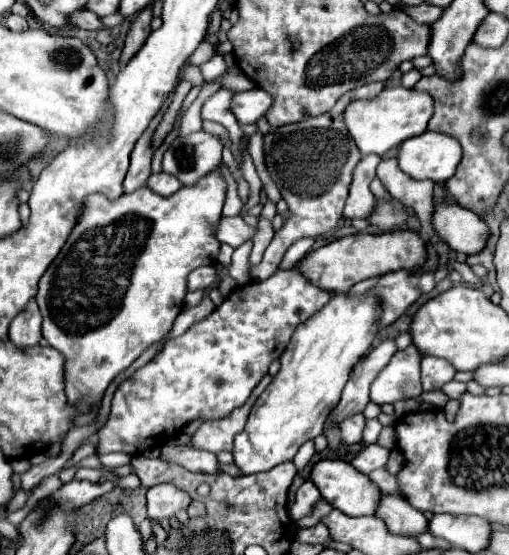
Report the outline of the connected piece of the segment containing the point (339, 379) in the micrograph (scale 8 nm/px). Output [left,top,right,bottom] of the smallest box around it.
[231,294,379,474]

